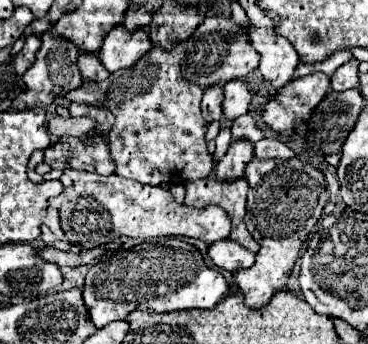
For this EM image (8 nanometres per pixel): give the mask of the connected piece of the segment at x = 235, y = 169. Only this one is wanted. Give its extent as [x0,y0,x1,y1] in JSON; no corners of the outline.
[215,138,253,180]

